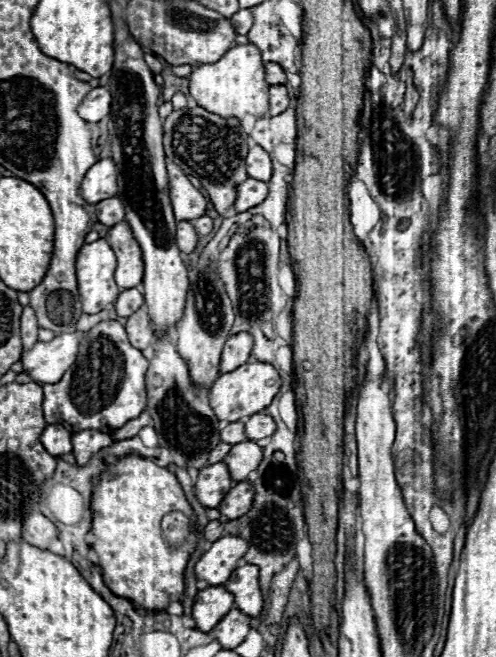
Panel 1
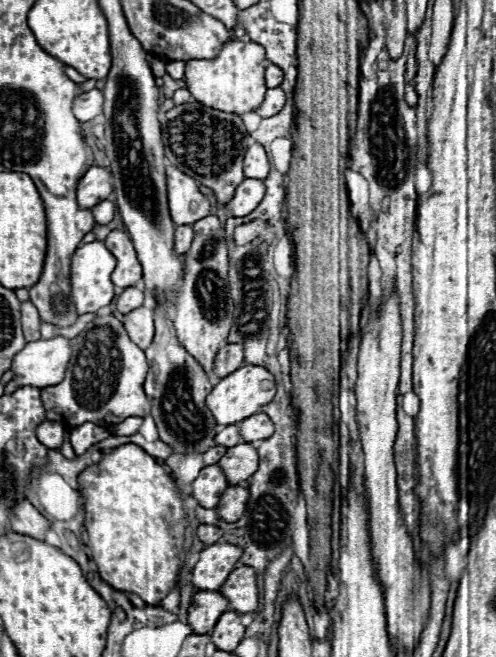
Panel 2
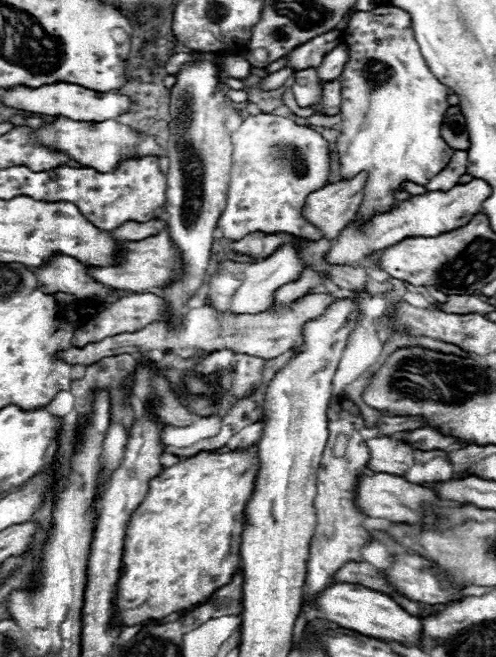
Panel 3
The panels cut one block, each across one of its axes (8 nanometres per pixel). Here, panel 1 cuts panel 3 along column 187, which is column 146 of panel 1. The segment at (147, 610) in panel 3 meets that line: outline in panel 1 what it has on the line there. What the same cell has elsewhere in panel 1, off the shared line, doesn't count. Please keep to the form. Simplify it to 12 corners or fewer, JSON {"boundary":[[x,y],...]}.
{"boundary":[[138,454],[100,474],[92,548],[108,588],[182,602],[188,552],[160,520],[196,518],[178,478]]}

